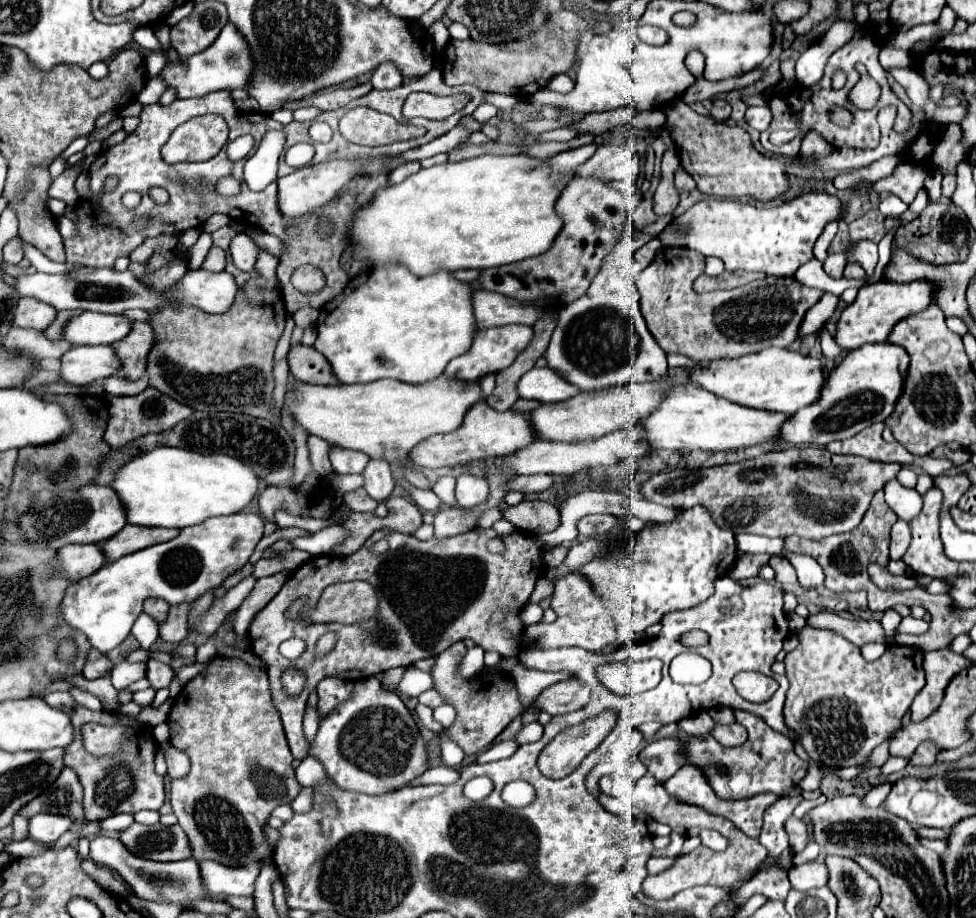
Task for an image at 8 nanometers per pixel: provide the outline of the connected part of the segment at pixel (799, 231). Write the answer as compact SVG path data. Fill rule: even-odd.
M801 196L793 202L787 202L783 206L749 206L741 204L739 200L727 200L727 198L705 198L697 202L693 208L689 208L681 218L675 218L675 226L685 226L685 234L675 234L671 230L665 230L661 236L661 242L665 246L683 246L701 252L703 256L717 256L725 262L725 270L737 272L737 270L753 270L753 272L765 272L775 276L793 276L795 270L805 264L813 256L813 246L819 234L823 232L825 224L841 216L841 202L835 196Z

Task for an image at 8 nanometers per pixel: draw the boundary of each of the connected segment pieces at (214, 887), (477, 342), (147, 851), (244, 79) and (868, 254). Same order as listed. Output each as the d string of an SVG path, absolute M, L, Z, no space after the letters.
M213 860L201 862L201 876L205 880L205 888L211 894L251 896L259 870L261 870L261 864L249 864L245 868L231 868Z
M505 326L505 328L479 330L473 340L471 350L465 352L463 356L453 358L449 362L449 366L445 368L445 372L459 380L479 380L489 372L501 372L515 362L515 358L519 356L521 350L525 350L529 346L529 342L533 340L533 334L535 332L531 326Z
M133 824L125 832L121 832L119 840L133 850L133 854L157 862L169 862L169 860L187 860L193 856L191 844L187 834L181 830L179 824L175 826L143 826Z
M227 22L219 38L207 50L193 54L191 58L187 58L187 62L179 60L177 64L167 64L161 76L171 88L177 90L179 98L203 98L211 90L233 90L233 88L247 90L253 72L255 72L255 60L245 36L231 22Z
M859 240L859 246L853 248L853 252L849 256L849 262L859 262L863 266L863 270L867 272L867 276L873 276L877 260L879 260L875 248L877 248L875 242L871 242L871 240Z

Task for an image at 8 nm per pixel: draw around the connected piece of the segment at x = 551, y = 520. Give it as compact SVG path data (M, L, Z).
M523 500L517 506L507 506L503 508L503 518L533 536L553 532L559 526L559 510L541 500Z

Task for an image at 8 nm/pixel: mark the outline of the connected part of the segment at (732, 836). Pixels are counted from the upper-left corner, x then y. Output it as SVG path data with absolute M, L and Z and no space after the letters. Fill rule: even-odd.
M729 830L729 846L723 852L711 852L705 846L695 848L691 854L677 858L677 862L657 874L657 876L647 876L643 882L643 892L653 898L653 900L669 900L675 894L679 894L685 888L693 888L693 886L701 886L701 884L715 884L715 886L729 886L733 890L737 890L743 880L749 880L759 864L765 860L765 846L761 846L761 842L757 838L749 838L745 836L741 830Z

